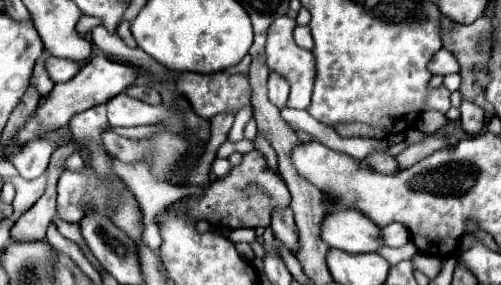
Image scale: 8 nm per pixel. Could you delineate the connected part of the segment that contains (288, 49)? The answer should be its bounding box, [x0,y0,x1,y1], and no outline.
[267,16,315,110]

